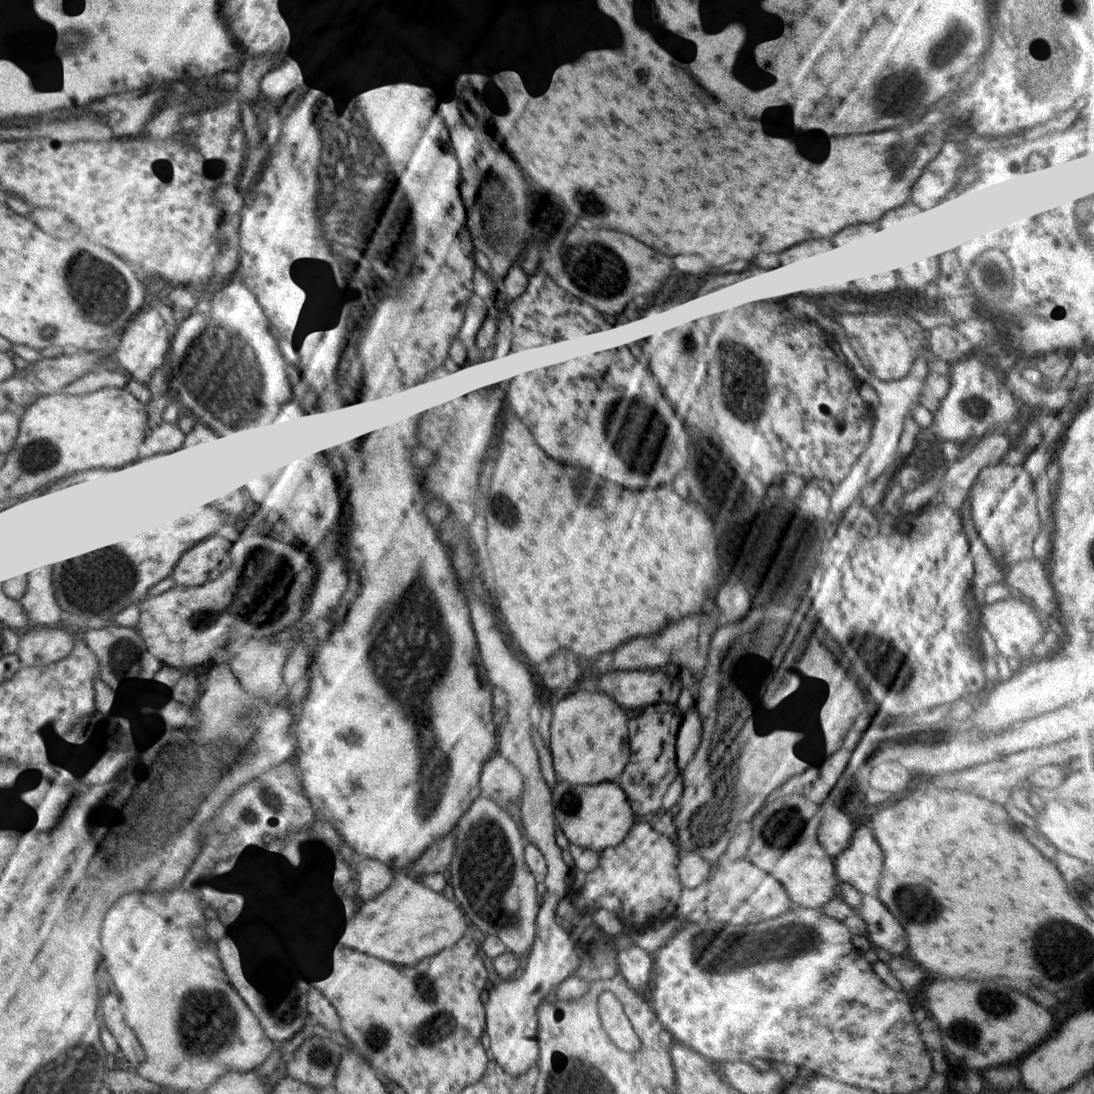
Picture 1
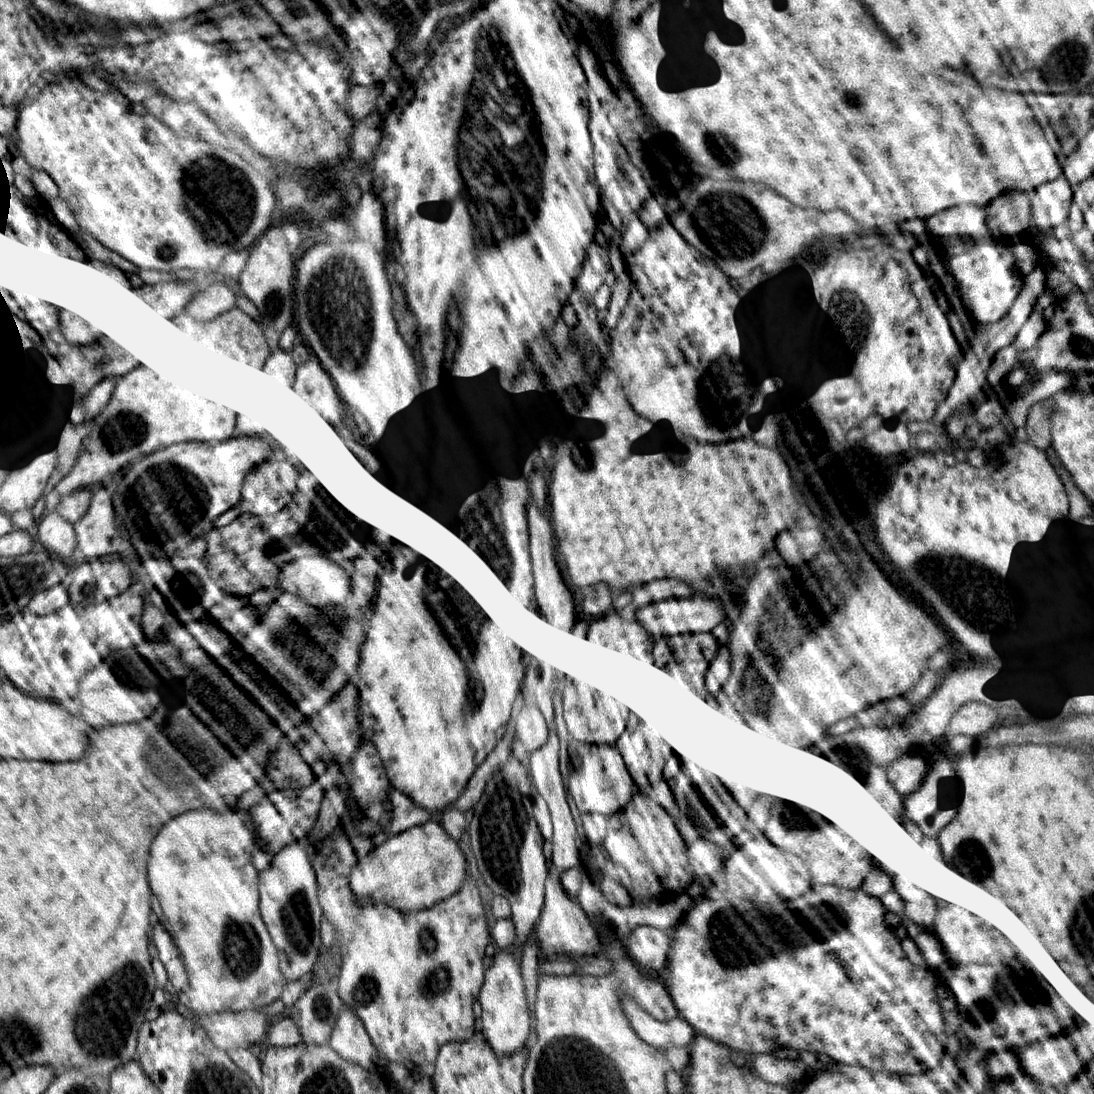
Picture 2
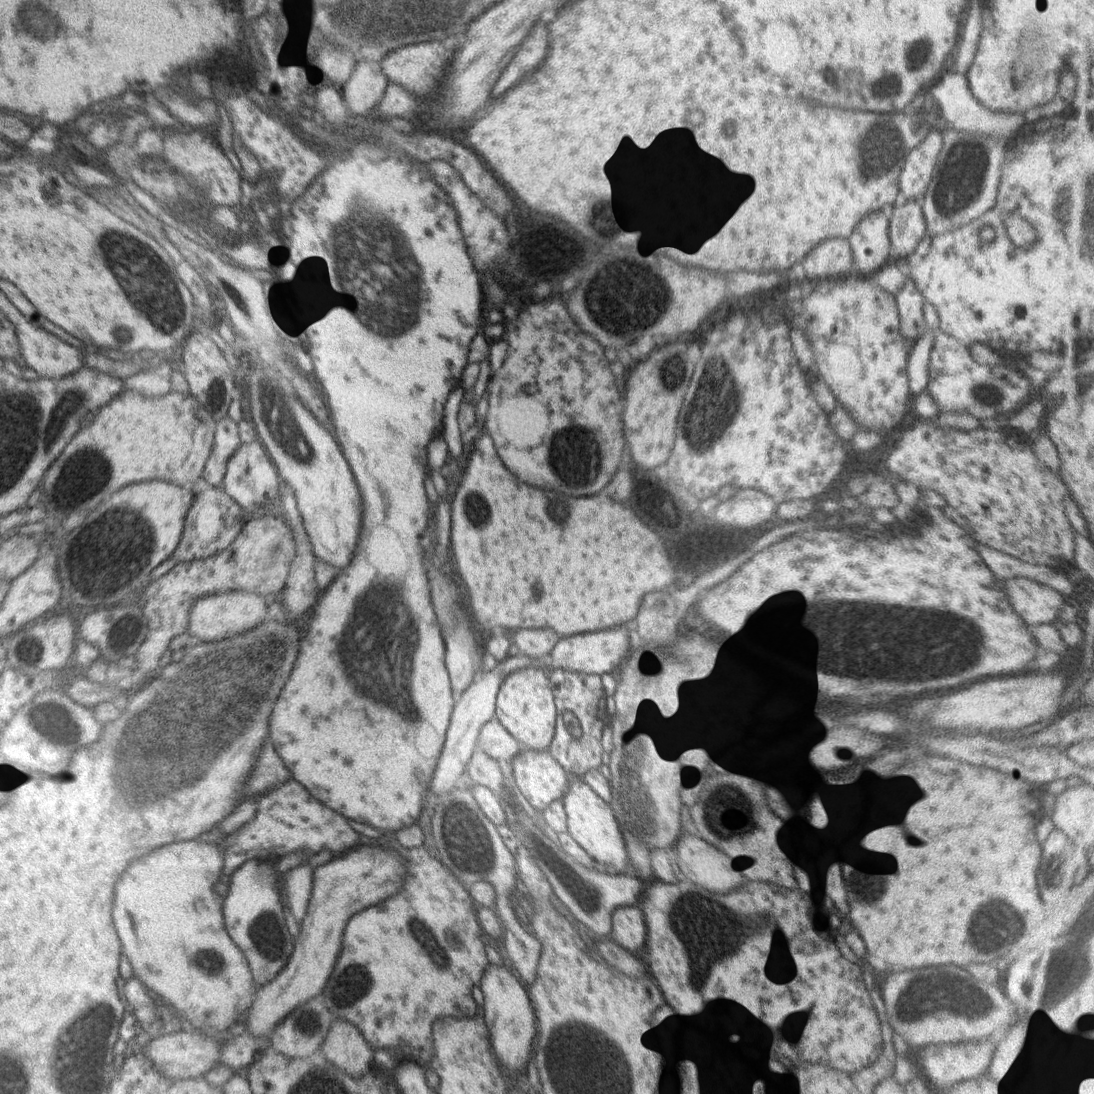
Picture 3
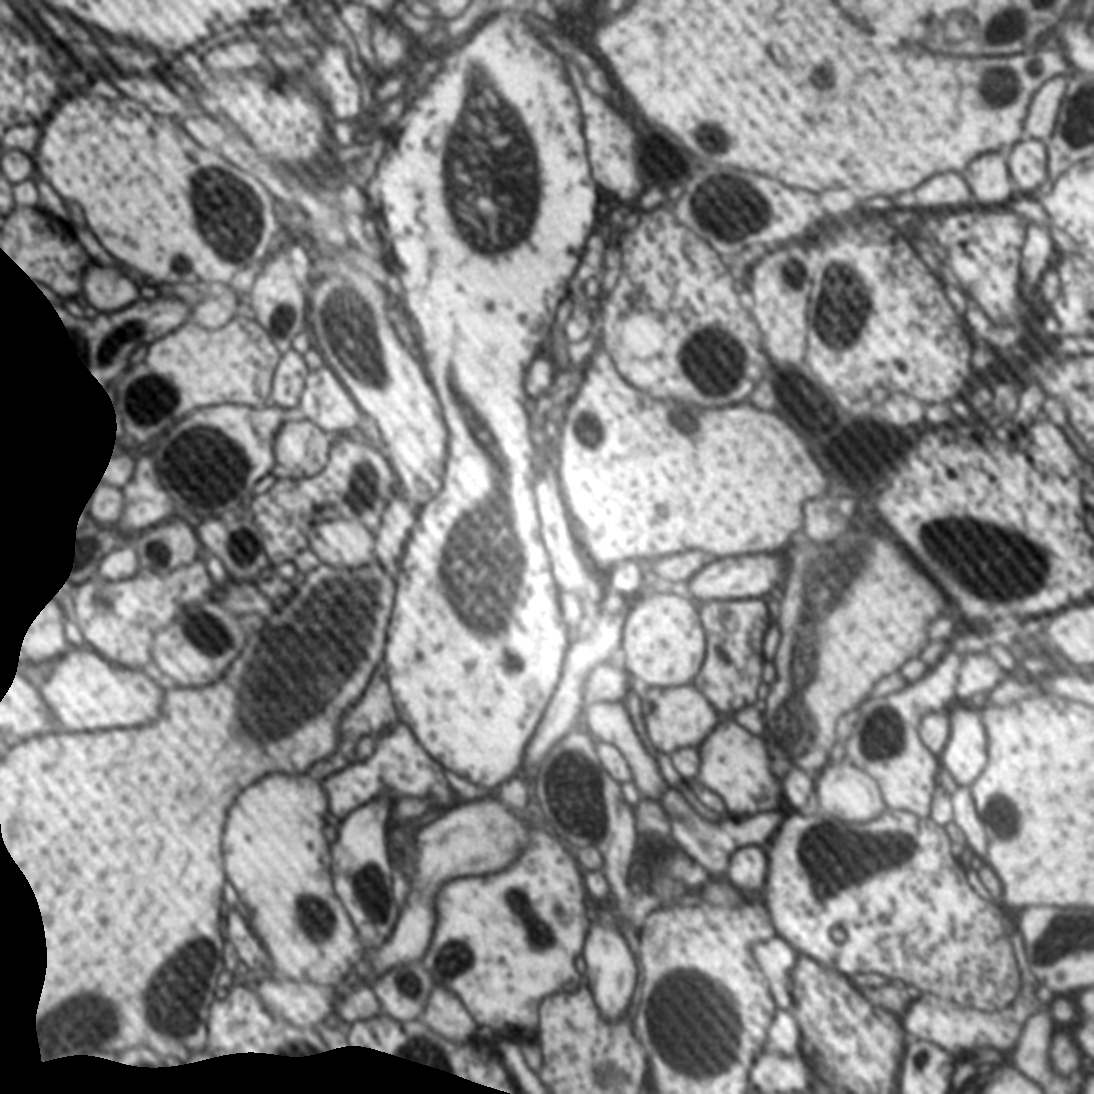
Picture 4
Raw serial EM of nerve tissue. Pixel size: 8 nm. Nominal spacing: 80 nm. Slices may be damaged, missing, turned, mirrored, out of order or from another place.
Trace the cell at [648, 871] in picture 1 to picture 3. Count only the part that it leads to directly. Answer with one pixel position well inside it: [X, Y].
[593, 824]

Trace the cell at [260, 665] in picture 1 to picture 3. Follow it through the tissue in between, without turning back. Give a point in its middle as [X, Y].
[220, 617]

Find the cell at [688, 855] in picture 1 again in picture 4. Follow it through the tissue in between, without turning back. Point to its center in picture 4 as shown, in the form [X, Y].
[797, 786]

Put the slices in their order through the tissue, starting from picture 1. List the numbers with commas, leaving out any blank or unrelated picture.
1, 2, 4, 3

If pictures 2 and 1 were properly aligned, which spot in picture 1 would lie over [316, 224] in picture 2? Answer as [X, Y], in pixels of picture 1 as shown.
[190, 310]

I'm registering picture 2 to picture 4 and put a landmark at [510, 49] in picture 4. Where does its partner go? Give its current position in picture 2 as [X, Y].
[525, 27]

